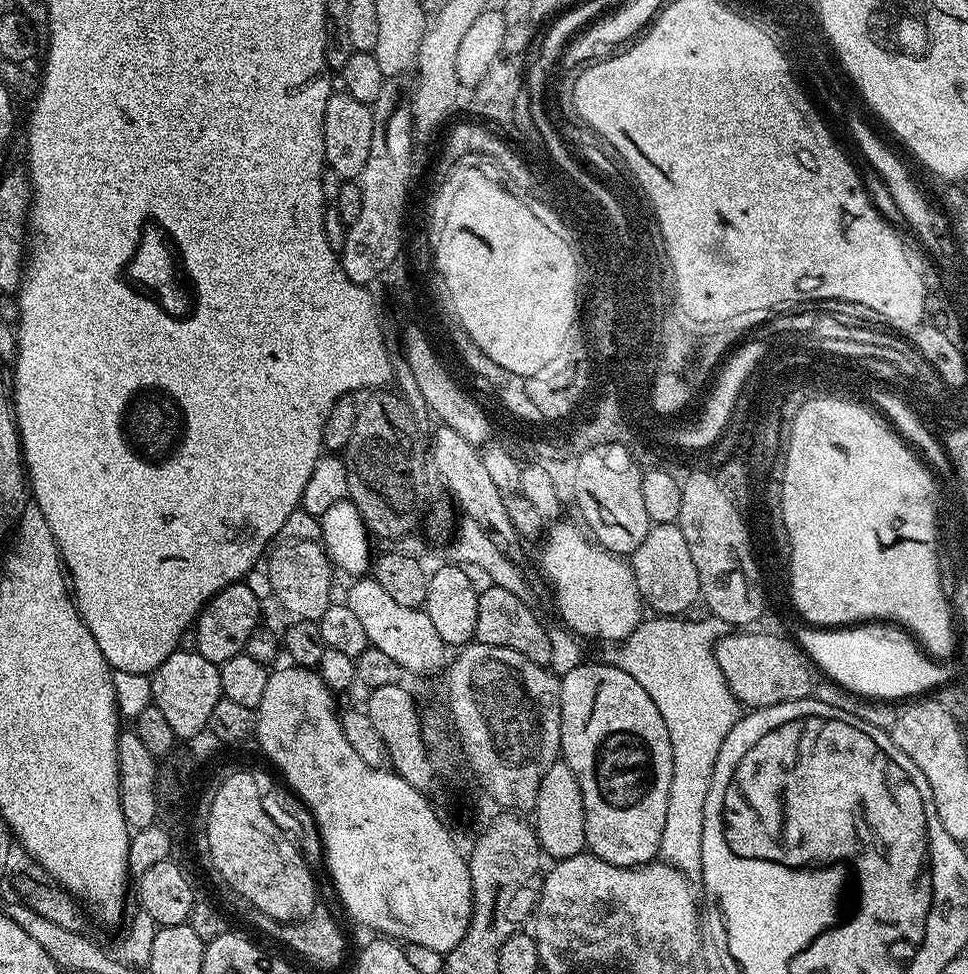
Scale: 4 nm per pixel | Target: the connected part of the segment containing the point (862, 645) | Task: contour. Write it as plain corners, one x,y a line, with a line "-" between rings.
869,624
864,632
849,632
845,636
816,636
814,632
795,631
794,638
801,651
825,677
833,683
869,699
884,700
892,696
919,697
928,684
937,684
945,676
936,672
928,660
916,656
916,642
888,640
887,625

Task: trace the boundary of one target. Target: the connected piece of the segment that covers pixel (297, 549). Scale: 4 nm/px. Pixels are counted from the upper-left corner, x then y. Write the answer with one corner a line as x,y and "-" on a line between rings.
288,540
277,543
267,553
266,564
267,560
268,584
272,587
277,602
296,620
319,622
322,614
326,614
329,604
334,600
332,596
334,565
323,547
315,540

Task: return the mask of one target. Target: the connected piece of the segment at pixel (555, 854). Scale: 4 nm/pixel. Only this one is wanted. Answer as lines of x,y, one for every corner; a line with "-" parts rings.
557,762
542,774
542,786
538,786
538,798
534,809
534,827
540,843
540,851
545,857
552,856
553,861
574,858
574,854
586,848
586,814
582,802
582,790
574,770
563,762

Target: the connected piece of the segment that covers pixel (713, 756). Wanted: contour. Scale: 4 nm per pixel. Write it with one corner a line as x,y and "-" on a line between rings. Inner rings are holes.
661,615
652,619
656,620
641,620
610,660
650,694
658,714
662,714
662,722
666,722
666,730
670,730
672,777
660,856
663,863
696,882
702,870
702,822
714,762
718,762
718,750
722,750
726,734
742,715
742,705
730,690
716,657
716,641
726,632
722,621

